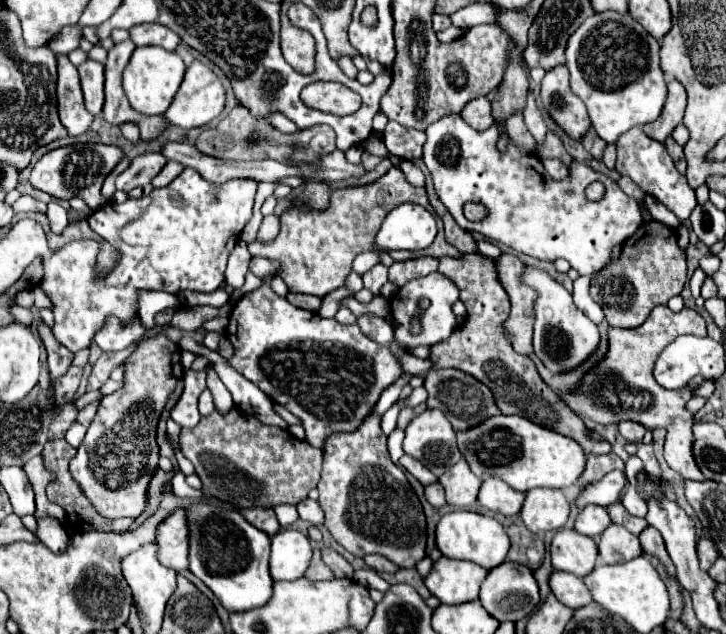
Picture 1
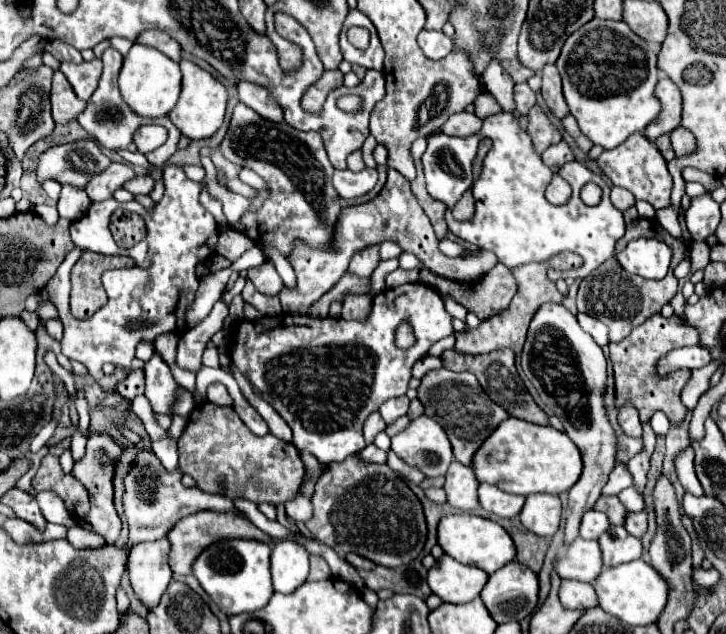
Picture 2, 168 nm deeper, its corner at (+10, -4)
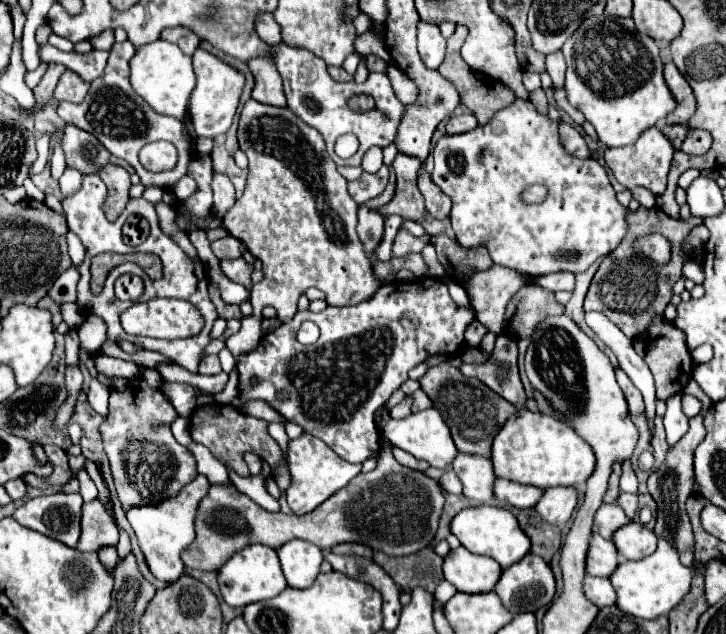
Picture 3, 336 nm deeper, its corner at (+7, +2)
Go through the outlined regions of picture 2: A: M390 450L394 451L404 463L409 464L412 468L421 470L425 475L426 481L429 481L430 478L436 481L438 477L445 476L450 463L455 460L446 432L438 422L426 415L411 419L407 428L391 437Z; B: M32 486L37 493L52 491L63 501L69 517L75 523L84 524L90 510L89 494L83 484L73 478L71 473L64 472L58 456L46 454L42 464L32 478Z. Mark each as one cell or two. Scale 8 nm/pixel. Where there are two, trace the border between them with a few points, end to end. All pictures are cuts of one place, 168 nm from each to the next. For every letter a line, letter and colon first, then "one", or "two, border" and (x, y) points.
A: one
B: one

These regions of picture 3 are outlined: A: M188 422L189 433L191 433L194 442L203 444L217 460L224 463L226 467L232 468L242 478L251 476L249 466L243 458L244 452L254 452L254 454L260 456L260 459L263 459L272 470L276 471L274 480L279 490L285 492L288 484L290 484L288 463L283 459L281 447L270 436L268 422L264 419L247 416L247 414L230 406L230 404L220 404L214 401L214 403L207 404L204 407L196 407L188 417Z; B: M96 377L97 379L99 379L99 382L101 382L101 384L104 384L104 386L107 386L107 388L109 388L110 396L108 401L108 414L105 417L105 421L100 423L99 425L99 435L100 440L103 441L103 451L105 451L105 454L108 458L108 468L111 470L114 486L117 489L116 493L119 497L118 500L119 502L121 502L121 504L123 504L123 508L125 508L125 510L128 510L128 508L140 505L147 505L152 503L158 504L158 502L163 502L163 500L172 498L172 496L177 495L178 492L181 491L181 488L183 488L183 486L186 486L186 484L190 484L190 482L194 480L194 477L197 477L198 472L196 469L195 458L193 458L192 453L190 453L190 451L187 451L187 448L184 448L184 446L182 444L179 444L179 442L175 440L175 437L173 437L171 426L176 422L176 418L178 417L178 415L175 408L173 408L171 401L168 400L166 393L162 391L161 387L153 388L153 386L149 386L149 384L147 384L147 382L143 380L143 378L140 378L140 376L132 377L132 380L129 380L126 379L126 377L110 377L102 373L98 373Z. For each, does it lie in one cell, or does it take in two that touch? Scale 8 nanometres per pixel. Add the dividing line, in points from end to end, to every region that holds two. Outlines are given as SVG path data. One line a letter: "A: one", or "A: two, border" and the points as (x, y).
A: one
B: one

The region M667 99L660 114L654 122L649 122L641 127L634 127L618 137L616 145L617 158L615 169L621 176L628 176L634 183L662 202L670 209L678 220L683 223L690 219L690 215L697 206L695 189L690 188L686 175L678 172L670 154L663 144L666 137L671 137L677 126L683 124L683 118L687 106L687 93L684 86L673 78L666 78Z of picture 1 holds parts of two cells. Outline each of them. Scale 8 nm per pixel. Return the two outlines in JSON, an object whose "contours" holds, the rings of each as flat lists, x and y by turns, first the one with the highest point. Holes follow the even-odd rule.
{"contours":[[[666,78,666,81,667,99,660,117,654,122,641,126,647,136,663,143,666,137,671,137,677,126,683,124,687,106,687,93,684,86,673,78]],[[634,127,618,137,616,145,617,158,615,169,621,176,628,176,634,183,662,202,670,209,678,220,683,223,690,219,690,215,697,206,695,189,690,188,686,175,678,172,670,154,666,151,663,142,658,142,647,136,642,127]]]}

